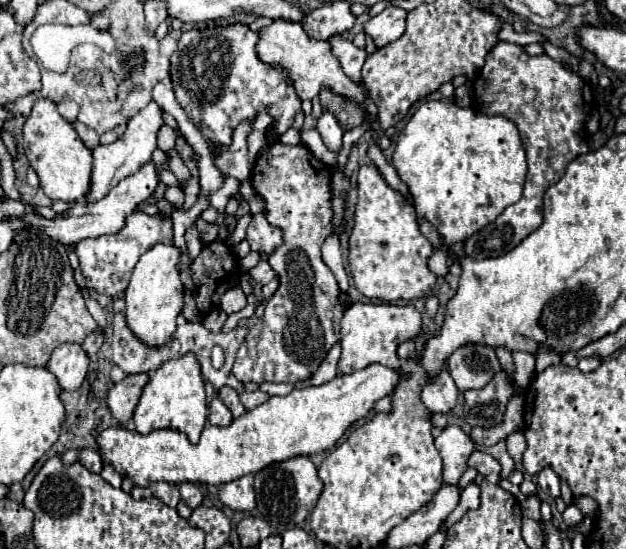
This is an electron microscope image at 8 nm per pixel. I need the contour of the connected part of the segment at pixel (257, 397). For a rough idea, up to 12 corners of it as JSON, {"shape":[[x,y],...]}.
{"shape":[[245,391],[239,395],[245,409],[265,403],[271,395],[263,391]]}

